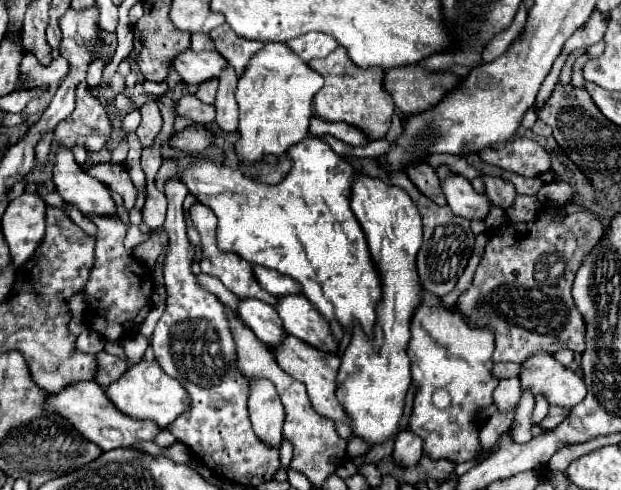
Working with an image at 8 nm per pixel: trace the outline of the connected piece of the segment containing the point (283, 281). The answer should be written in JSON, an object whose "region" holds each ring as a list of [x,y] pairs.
{"region":[[[255,265],[253,271],[255,271],[255,277],[257,277],[259,285],[263,289],[267,289],[269,293],[277,295],[277,297],[281,297],[281,295],[299,295],[301,293],[301,285],[295,279],[287,277],[287,275],[281,275],[273,269],[265,269],[265,267],[259,267],[259,265]]]}

